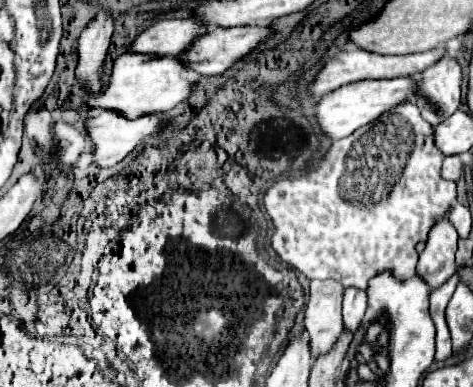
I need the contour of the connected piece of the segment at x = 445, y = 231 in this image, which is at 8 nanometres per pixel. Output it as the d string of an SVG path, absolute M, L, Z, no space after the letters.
M439 219L429 233L425 251L419 255L417 275L431 287L441 287L455 271L455 251L457 251L457 231L447 219Z

